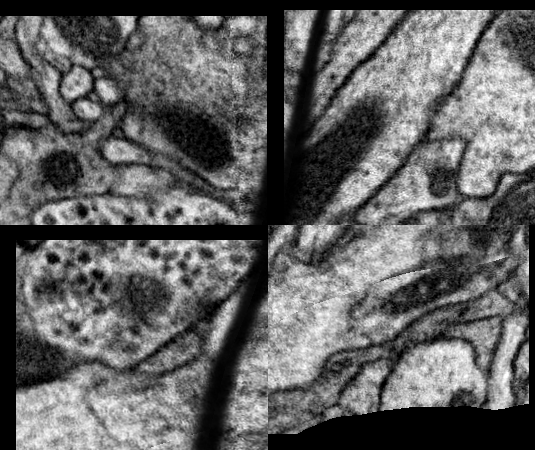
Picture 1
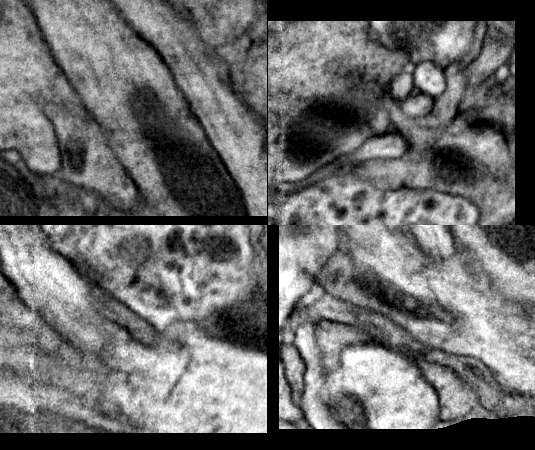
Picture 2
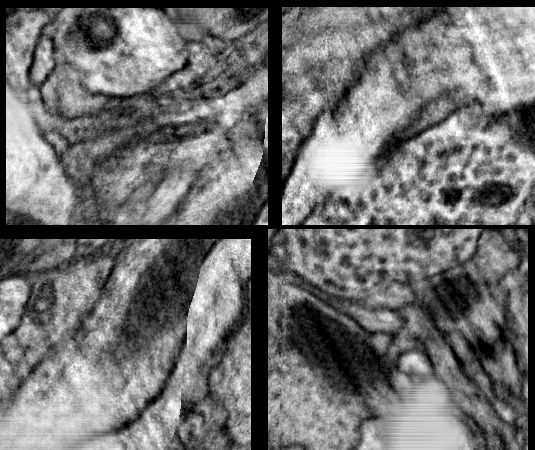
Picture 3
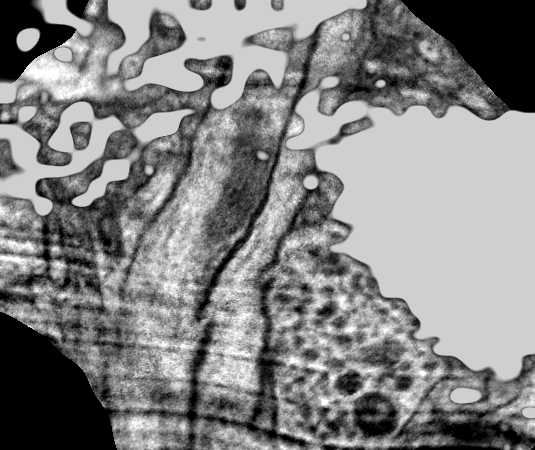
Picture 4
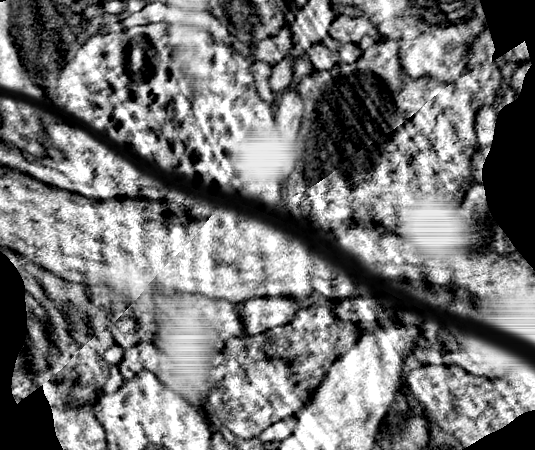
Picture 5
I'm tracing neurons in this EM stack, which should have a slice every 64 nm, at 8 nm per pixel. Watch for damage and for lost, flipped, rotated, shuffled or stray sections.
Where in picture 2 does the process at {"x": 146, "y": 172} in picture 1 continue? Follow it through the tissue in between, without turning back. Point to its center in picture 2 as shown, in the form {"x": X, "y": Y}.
{"x": 387, "y": 174}

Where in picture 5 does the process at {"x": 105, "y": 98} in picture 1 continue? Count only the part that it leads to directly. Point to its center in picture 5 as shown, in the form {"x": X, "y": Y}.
{"x": 350, "y": 53}

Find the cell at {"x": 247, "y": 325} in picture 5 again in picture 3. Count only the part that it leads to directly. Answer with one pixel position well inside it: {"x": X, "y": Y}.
{"x": 175, "y": 183}

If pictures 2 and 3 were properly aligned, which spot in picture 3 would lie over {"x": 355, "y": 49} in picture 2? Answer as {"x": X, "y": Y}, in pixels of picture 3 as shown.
{"x": 348, "y": 409}

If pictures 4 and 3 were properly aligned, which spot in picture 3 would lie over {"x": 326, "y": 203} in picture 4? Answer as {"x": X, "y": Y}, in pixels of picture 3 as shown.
{"x": 279, "y": 272}

